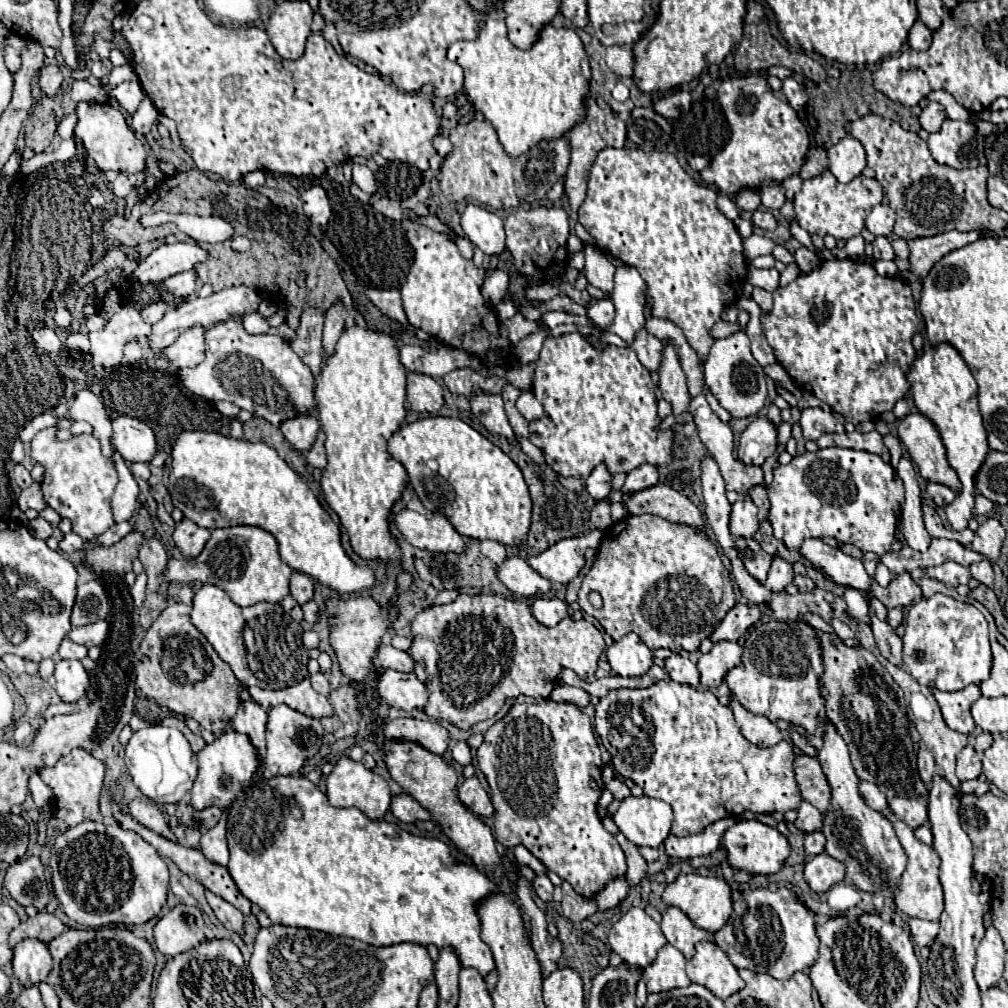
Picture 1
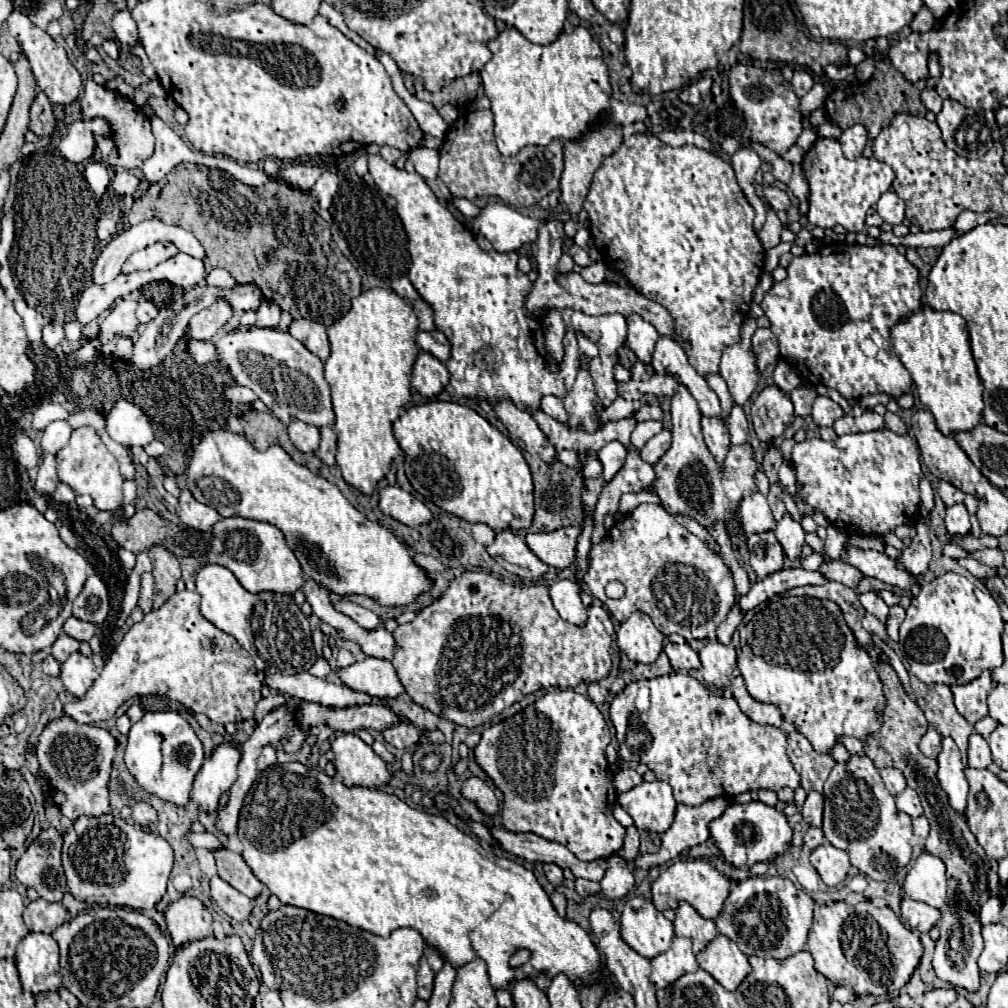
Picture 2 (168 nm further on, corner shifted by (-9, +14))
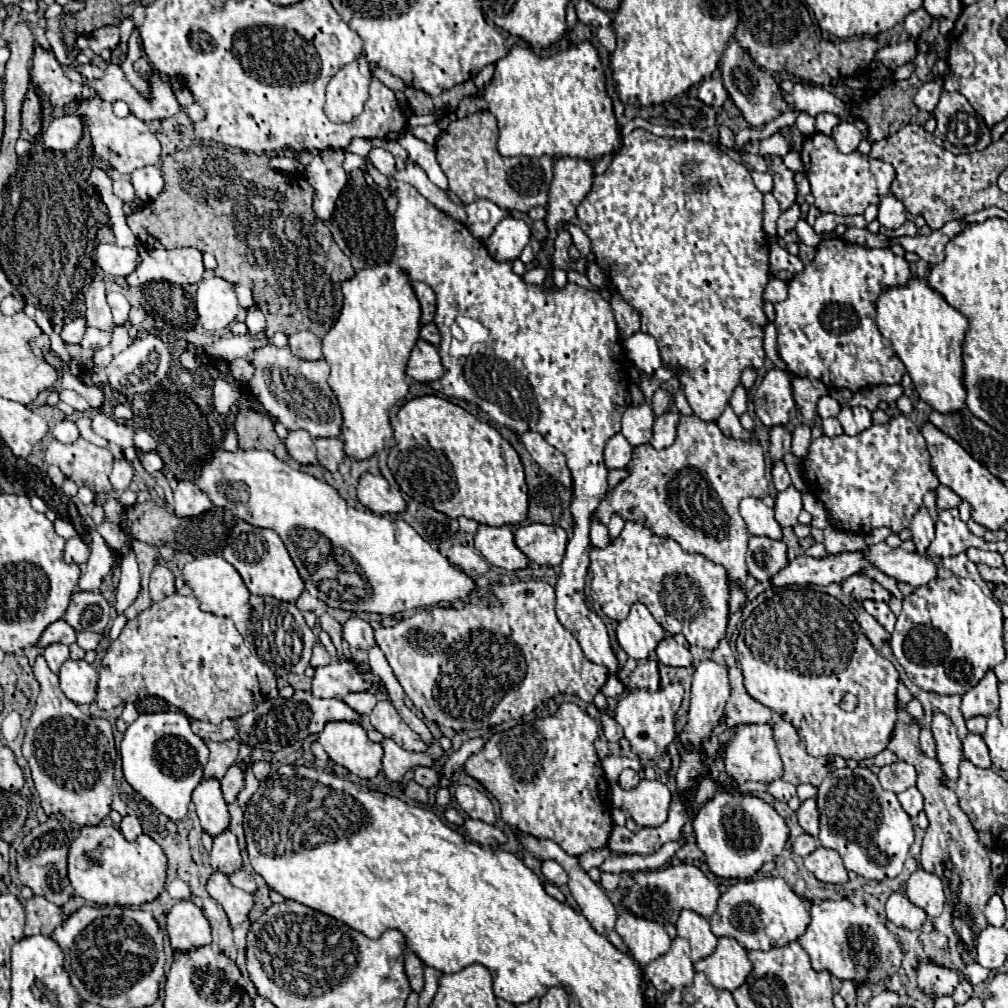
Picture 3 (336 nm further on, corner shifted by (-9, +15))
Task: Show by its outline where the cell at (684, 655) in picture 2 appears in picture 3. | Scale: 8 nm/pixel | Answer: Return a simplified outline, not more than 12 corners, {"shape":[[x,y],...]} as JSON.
{"shape":[[672,636],[656,648],[660,664],[690,666],[692,654]]}

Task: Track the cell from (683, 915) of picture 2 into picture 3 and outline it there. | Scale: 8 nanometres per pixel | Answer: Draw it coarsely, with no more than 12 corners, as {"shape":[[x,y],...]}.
{"shape":[[682,910],[678,936],[690,942],[692,962],[714,952],[708,920]]}

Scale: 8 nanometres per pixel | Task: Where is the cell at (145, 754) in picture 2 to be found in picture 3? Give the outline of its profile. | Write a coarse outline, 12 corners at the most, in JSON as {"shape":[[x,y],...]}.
{"shape":[[184,712],[140,714],[120,742],[130,786],[188,814],[208,746]]}

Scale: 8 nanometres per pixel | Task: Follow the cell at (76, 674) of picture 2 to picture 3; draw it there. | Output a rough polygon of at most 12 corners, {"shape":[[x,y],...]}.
{"shape":[[86,660],[60,666],[60,688],[78,706],[96,698],[96,670]]}

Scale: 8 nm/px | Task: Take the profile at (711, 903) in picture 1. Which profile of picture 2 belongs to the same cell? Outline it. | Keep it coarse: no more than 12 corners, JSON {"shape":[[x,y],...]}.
{"shape":[[702,859],[674,861],[652,883],[658,911],[690,903],[714,919],[730,881]]}

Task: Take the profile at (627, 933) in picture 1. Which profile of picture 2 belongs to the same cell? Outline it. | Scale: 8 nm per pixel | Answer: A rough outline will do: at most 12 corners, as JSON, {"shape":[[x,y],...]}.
{"shape":[[650,899],[622,909],[622,939],[642,957],[668,951],[674,925]]}

